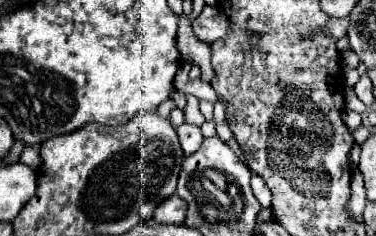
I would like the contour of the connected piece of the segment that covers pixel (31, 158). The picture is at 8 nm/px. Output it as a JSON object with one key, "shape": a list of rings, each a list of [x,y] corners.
{"shape":[[[25,147],[19,161],[23,164],[26,164],[27,166],[30,166],[30,168],[32,168],[33,170],[34,168],[37,169],[42,165],[39,150],[36,147]]]}

